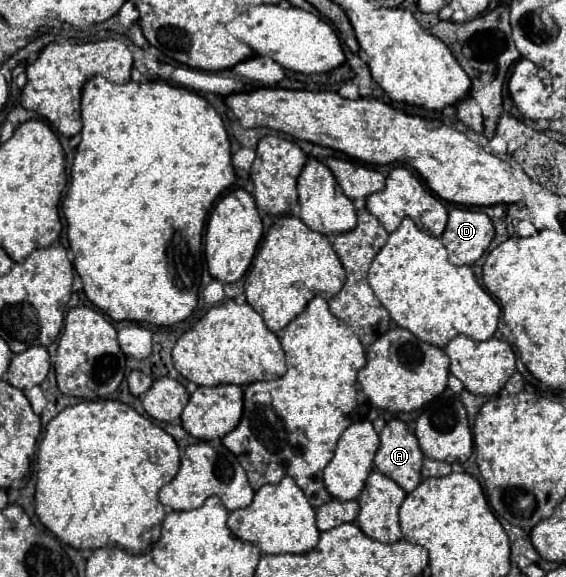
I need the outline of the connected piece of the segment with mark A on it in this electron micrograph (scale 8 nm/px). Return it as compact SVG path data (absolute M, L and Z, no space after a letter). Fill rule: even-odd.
M395 417L386 422L379 434L380 446L374 458L374 466L406 492L412 492L420 484L420 468L424 454L416 436L407 424Z

